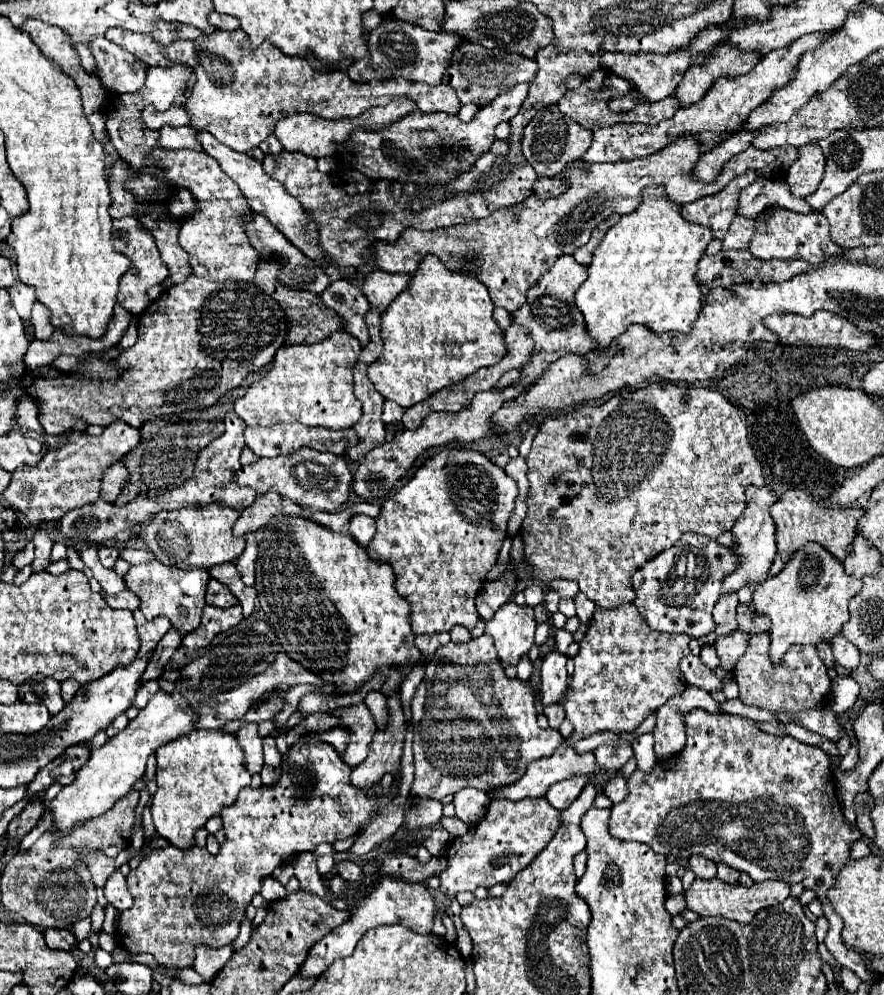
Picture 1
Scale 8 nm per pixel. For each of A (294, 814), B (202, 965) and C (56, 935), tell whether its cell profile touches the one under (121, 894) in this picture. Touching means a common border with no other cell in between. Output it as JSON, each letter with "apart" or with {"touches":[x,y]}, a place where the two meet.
{"A":{"touches":[130,893]},"B":"apart","C":"apart"}

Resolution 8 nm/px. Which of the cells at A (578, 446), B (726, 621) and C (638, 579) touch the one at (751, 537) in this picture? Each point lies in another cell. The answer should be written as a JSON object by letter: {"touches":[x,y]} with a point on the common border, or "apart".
{"A":{"touches":[745,502]},"B":{"touches":[729,591]},"C":{"touches":[734,570]}}

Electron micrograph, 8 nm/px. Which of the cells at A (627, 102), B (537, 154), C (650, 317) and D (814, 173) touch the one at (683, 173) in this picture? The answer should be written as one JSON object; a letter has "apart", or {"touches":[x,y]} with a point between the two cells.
{"A":"apart","B":{"touches":[570,163]},"C":{"touches":[648,187]},"D":{"touches":[792,164]}}

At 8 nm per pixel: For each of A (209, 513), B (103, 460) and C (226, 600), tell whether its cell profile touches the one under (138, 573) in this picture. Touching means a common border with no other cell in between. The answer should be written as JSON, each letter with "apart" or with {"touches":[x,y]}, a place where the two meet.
{"A":{"touches":[179,568]},"B":"apart","C":{"touches":[205,591]}}

